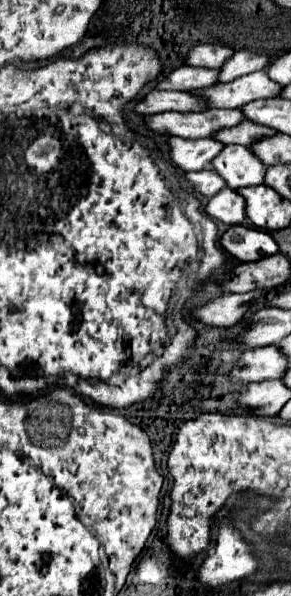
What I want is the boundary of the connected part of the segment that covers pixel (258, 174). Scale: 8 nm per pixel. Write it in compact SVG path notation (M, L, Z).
M237 144L223 146L221 154L213 158L211 168L233 190L243 186L263 184L263 176L265 176L265 164L245 146L237 146Z

